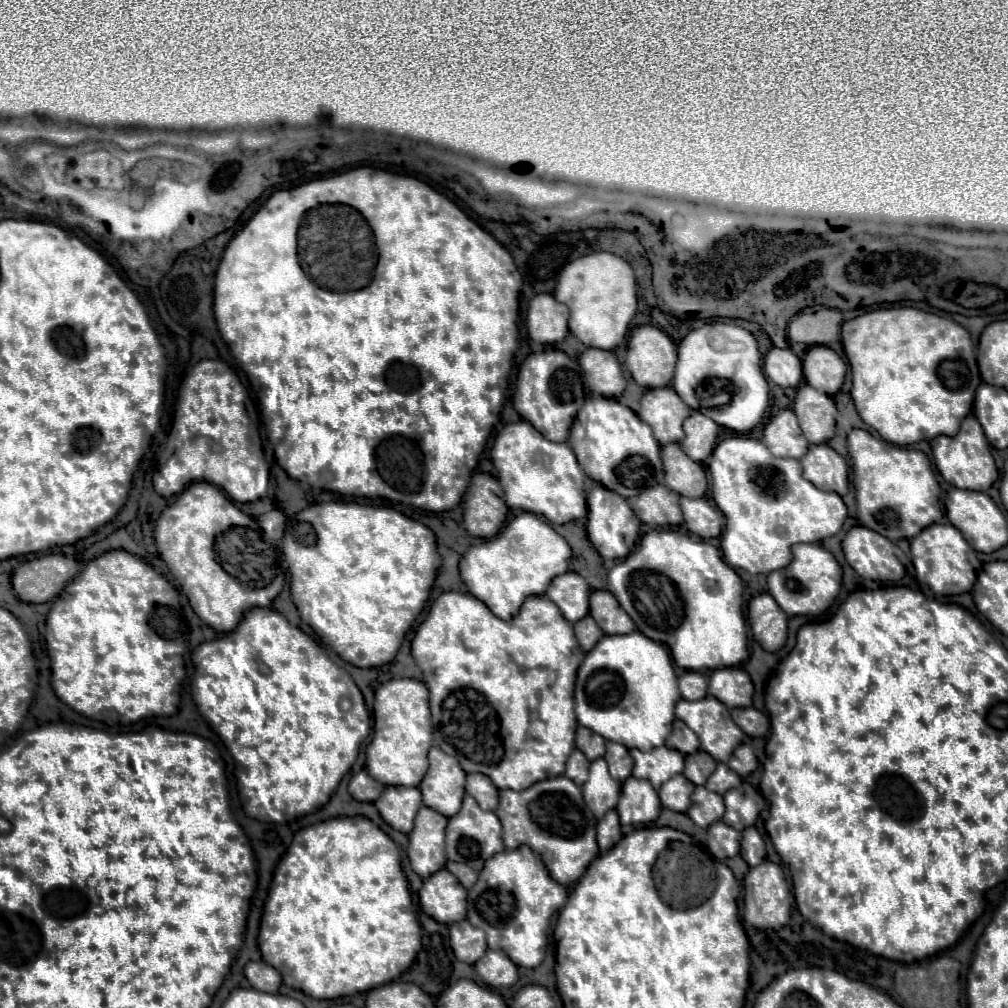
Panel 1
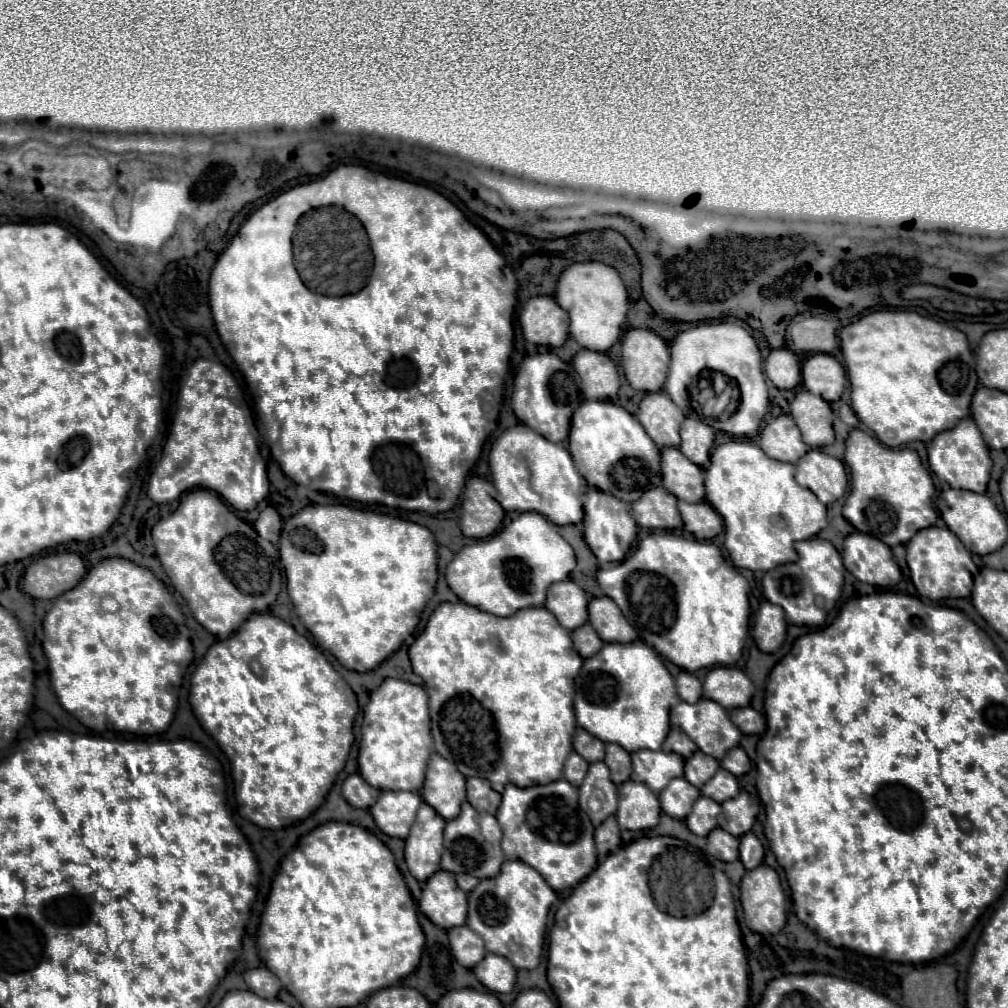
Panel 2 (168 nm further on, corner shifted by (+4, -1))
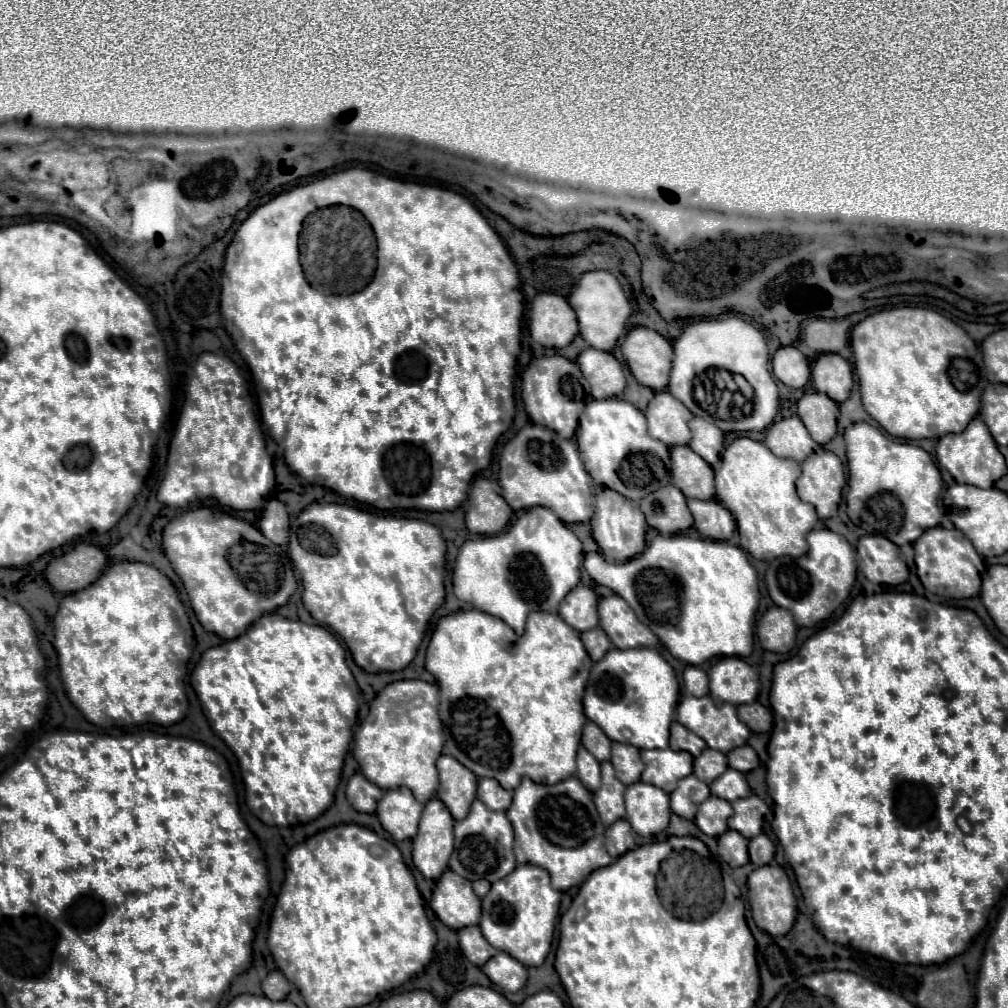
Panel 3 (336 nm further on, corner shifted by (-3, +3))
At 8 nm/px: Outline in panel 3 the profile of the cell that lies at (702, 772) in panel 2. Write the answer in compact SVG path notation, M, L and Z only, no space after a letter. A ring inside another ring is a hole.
M709 747L693 763L695 777L699 777L705 783L711 783L713 779L717 779L721 773L725 773L725 769L727 769L727 757L721 751L715 751Z

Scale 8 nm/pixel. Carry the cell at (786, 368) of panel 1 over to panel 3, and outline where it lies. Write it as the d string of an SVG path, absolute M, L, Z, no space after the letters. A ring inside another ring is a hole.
M779 347L771 363L773 375L787 387L803 387L809 381L809 361L797 347Z

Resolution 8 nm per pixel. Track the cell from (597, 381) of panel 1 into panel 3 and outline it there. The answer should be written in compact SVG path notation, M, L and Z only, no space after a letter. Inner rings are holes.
M589 347L579 353L577 363L579 363L581 373L585 375L589 387L591 387L591 395L595 399L623 395L627 379L623 375L621 363L611 353Z

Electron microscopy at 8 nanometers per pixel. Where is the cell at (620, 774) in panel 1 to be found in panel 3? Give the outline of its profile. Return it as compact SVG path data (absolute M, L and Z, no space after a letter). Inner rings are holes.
M613 743L611 763L615 767L615 777L623 785L631 785L631 783L639 781L641 769L645 767L639 757L639 749L633 745L627 745L627 743Z

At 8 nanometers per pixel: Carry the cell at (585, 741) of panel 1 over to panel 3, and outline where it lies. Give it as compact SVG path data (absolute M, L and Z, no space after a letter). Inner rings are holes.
M591 721L583 729L583 747L597 761L607 761L611 757L611 739L595 723L591 723Z

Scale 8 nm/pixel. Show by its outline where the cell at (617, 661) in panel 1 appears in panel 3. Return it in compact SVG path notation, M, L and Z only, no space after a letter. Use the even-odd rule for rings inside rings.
M653 647L609 649L591 669L583 707L611 741L629 743L639 749L669 747L669 727L679 701L679 681L673 667Z

